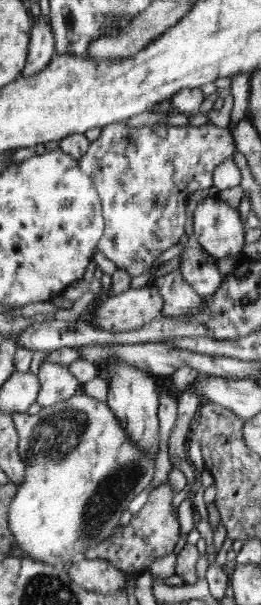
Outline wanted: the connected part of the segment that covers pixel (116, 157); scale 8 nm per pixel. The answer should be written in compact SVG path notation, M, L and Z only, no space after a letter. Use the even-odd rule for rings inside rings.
M115 122L101 128L100 137L90 142L88 153L78 160L83 173L89 175L95 183L102 204L104 232L98 249L117 268L127 270L133 278L154 270L153 261L163 251L177 245L185 235L188 198L198 190L213 186L214 170L224 161L233 160L235 150L236 143L229 127L221 128L212 123L200 127L165 127L153 124L129 129L127 123Z

